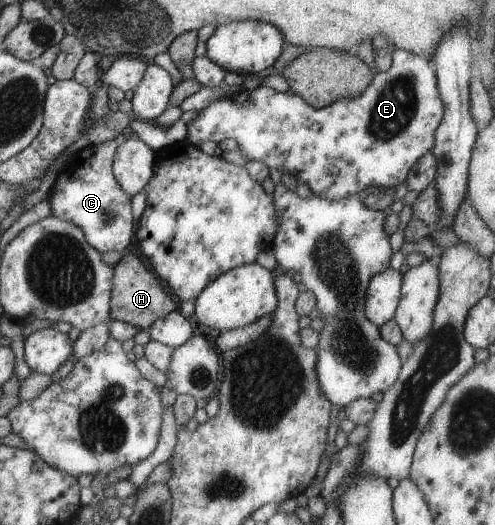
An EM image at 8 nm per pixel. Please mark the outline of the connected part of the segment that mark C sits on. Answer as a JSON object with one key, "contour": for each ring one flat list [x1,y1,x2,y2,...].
{"contour":[[113,138,85,146,69,156,56,171,46,197,50,215,79,227,85,241,101,254,105,251,123,251,133,235,130,197,119,187,112,174,113,154,120,142]]}

